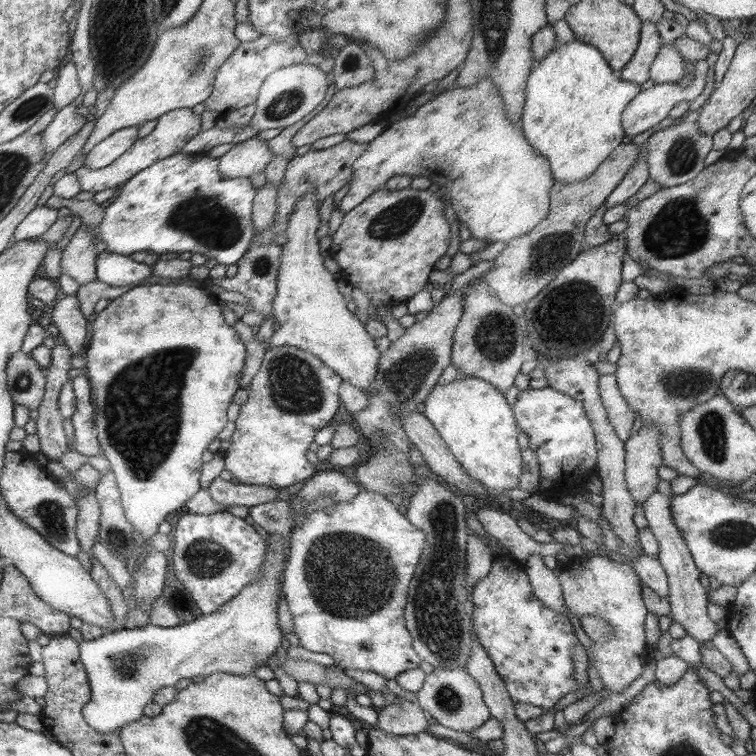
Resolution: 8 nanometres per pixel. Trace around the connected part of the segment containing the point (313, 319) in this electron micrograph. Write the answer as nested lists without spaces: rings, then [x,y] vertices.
[[[313,188],[294,205],[292,216],[286,229],[288,241],[282,245],[281,271],[277,276],[277,294],[273,300],[274,320],[280,324],[280,329],[269,338],[269,347],[296,346],[300,350],[310,351],[317,355],[326,366],[333,367],[346,383],[355,387],[363,388],[366,394],[373,389],[373,382],[376,380],[377,370],[380,366],[380,351],[374,346],[374,340],[366,334],[362,322],[346,308],[344,296],[336,288],[334,276],[326,270],[324,258],[318,250],[316,230],[318,230],[318,198]]]

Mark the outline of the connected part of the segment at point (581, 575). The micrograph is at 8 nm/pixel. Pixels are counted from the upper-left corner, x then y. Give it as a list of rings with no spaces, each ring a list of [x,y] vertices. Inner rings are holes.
[[[571,557],[563,571],[559,571],[559,581],[563,590],[566,607],[576,617],[598,616],[612,626],[611,634],[594,642],[592,648],[596,668],[604,687],[612,693],[622,692],[630,682],[634,682],[644,668],[644,658],[648,658],[644,618],[646,606],[640,596],[640,579],[628,564],[614,564],[604,560],[578,560]]]

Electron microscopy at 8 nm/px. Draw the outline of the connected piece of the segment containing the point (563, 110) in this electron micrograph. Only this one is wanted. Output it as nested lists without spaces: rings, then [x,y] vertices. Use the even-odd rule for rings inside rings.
[[[576,39],[548,53],[546,59],[536,62],[529,76],[527,90],[520,126],[526,139],[549,159],[553,178],[564,183],[580,182],[592,176],[610,153],[622,144],[626,136],[622,128],[622,113],[641,91],[640,85],[622,80],[598,48]]]

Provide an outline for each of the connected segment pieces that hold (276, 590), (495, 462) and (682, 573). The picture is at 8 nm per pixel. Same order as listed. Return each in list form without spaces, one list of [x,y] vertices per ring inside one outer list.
[[[270,534],[270,555],[265,558],[264,569],[253,584],[246,585],[240,593],[216,610],[188,624],[162,628],[148,623],[143,627],[120,629],[105,632],[100,638],[79,643],[79,657],[85,665],[90,678],[91,697],[82,709],[83,717],[94,730],[109,734],[123,726],[136,722],[144,716],[145,706],[153,704],[157,692],[166,686],[176,686],[184,678],[208,676],[212,673],[226,672],[241,676],[268,665],[268,658],[278,650],[284,632],[278,622],[278,602],[280,602],[280,582],[278,578],[285,574],[284,540],[278,534]]]
[[[476,377],[455,378],[448,384],[436,384],[432,392],[424,401],[424,415],[439,431],[441,437],[449,445],[449,449],[457,457],[457,462],[464,467],[466,474],[478,480],[480,484],[486,485],[486,488],[506,492],[516,488],[518,476],[524,474],[522,471],[522,460],[520,460],[520,448],[516,442],[518,430],[516,430],[516,421],[512,414],[510,404],[506,402],[504,393],[499,391],[493,383],[480,380]]]
[[[656,491],[642,502],[642,512],[646,520],[648,520],[651,534],[656,538],[660,546],[656,557],[661,562],[669,582],[668,600],[670,610],[672,610],[670,617],[679,622],[685,628],[687,635],[694,637],[699,642],[701,648],[705,642],[712,641],[712,638],[718,632],[719,626],[707,614],[709,601],[707,589],[705,589],[705,580],[695,565],[686,543],[681,540],[678,527],[674,525],[671,498]]]

